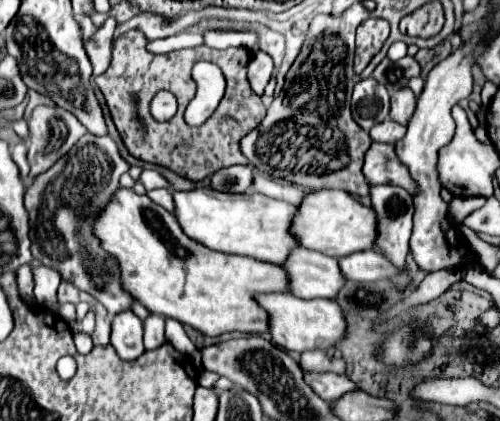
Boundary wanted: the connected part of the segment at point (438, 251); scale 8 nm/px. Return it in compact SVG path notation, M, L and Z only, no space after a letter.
M473 42L461 46L457 52L453 52L449 58L437 62L431 72L427 74L425 88L417 96L417 108L407 124L407 134L395 142L395 154L407 166L413 182L417 184L417 194L413 194L413 234L411 234L411 254L417 266L425 272L435 270L457 270L467 264L477 264L479 256L473 254L461 238L457 238L457 230L451 222L449 206L441 198L441 182L437 174L437 152L451 142L455 134L455 122L451 116L451 108L461 100L467 98L473 90L473 76L471 66L475 64L473 58Z

